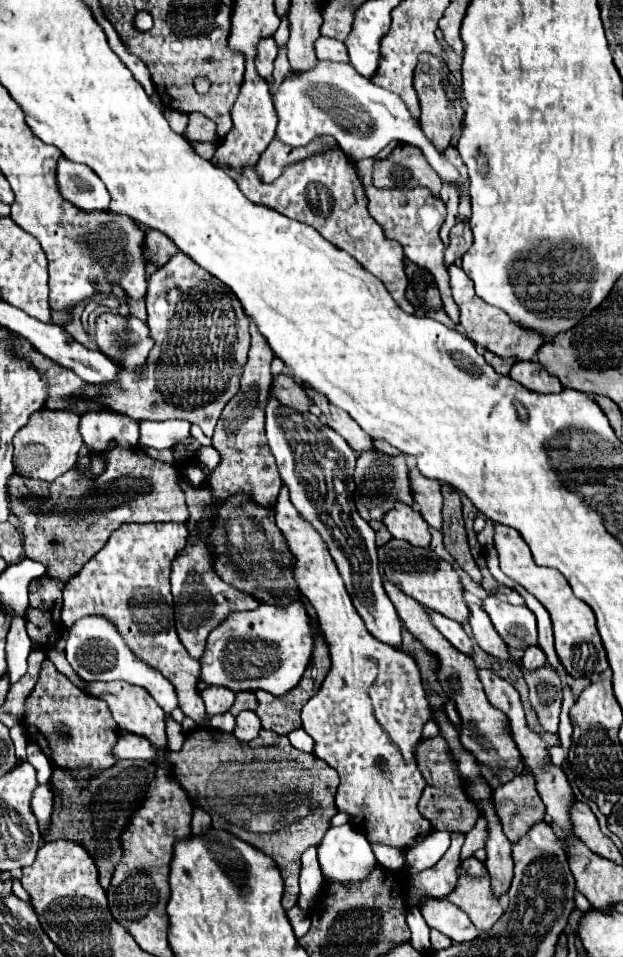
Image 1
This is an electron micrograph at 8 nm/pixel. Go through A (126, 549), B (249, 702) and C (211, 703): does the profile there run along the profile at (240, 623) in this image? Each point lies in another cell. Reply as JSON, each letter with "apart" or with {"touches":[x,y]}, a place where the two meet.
{"A":{"touches":[200,670]},"B":{"touches":[245,690]},"C":{"touches":[223,686]}}

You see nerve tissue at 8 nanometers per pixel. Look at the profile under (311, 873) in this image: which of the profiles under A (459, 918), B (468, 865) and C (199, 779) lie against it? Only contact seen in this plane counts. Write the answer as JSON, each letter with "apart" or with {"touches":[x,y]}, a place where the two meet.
{"A":"apart","B":"apart","C":{"touches":[300,871]}}

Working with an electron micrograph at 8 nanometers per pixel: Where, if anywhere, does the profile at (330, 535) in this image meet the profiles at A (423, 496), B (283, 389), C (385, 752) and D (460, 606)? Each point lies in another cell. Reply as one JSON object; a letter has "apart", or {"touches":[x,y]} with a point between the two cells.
{"A":"apart","B":{"touches":[286,405]},"C":{"touches":[337,569]},"D":{"touches":[378,561]}}

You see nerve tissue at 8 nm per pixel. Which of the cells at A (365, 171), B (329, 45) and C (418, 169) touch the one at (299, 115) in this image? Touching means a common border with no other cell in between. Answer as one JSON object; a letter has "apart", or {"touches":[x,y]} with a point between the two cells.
{"A":{"touches":[364,158]},"B":{"touches":[334,61]},"C":{"touches":[426,159]}}

